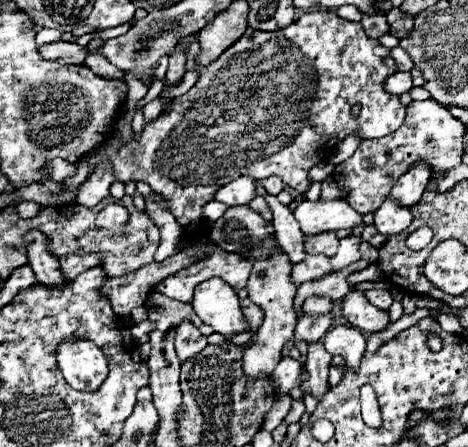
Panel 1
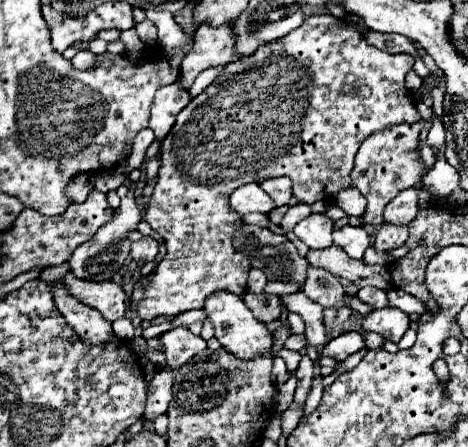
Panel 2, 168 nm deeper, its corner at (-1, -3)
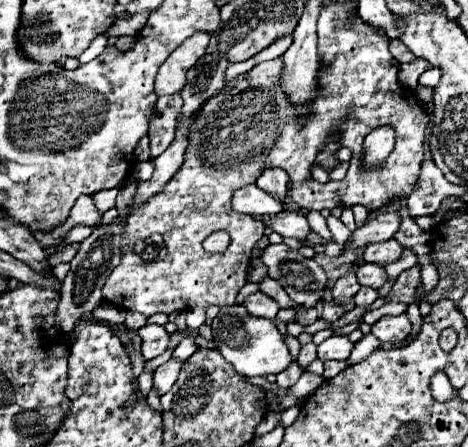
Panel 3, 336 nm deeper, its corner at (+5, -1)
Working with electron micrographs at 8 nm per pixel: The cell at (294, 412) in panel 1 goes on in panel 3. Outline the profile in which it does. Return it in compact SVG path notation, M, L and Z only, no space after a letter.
M308 343L308 345L304 345L302 349L300 349L300 355L298 355L298 365L306 371L306 367L312 363L316 359L316 345L314 343Z

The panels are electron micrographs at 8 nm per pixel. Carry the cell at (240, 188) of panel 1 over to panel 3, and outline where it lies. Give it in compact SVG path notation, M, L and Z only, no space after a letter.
M246 185L234 191L232 209L248 215L272 215L282 211L282 203L274 201L274 197L268 197L268 193L258 189L256 185Z

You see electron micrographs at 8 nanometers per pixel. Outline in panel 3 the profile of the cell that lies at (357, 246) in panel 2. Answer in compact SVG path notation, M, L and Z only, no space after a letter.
M328 217L326 221L328 221L328 229L330 229L330 233L332 233L332 239L338 243L340 249L346 249L348 239L350 239L350 235L352 235L350 229L348 229L340 219L336 219L336 217Z

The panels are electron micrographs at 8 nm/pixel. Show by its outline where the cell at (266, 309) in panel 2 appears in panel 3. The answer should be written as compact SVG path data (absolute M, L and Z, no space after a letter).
M254 293L254 295L248 295L244 299L244 307L250 315L254 317L264 317L264 319L270 319L274 321L276 319L276 313L278 313L278 303L274 299L270 299L268 295L264 293Z

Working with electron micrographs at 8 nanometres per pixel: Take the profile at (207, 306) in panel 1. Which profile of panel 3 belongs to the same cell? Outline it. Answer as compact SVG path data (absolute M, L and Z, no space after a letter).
M224 305L212 321L212 335L222 357L246 377L266 377L268 373L280 373L292 363L288 347L276 325L272 321L252 317L242 305Z

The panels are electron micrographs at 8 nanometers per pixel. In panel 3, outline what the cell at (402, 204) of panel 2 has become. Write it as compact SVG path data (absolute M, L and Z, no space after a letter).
M380 211L378 215L370 217L370 221L356 229L350 237L350 247L356 249L360 245L368 245L374 241L386 241L390 237L394 237L394 233L400 227L400 217L394 211Z

